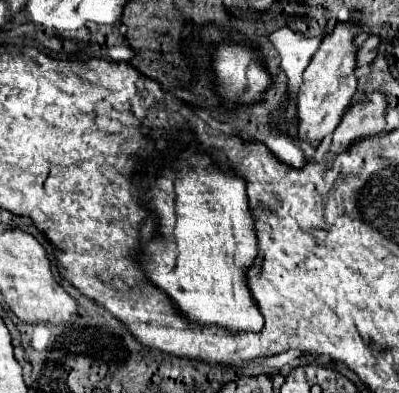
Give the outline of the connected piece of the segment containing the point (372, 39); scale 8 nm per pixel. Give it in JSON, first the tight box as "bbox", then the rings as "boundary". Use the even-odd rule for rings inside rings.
{"bbox":[357,36,379,68],"boundary":[[[369,36],[369,38],[357,48],[357,68],[371,64],[373,58],[375,58],[375,54],[377,54],[377,48],[379,48],[379,38],[377,38],[377,36]]]}

